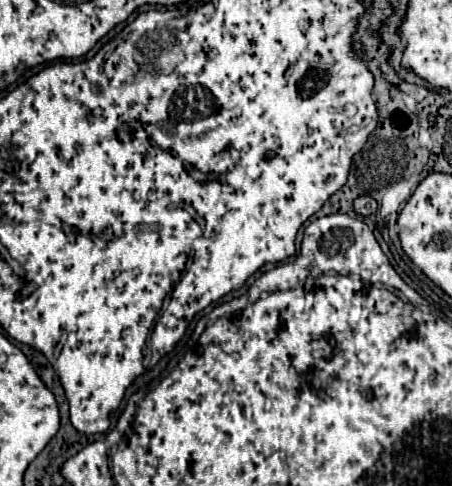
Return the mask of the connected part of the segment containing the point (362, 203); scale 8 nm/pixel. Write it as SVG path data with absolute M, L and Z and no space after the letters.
M359 196L355 202L353 202L353 210L361 216L371 216L377 212L377 202L371 198L371 196Z

